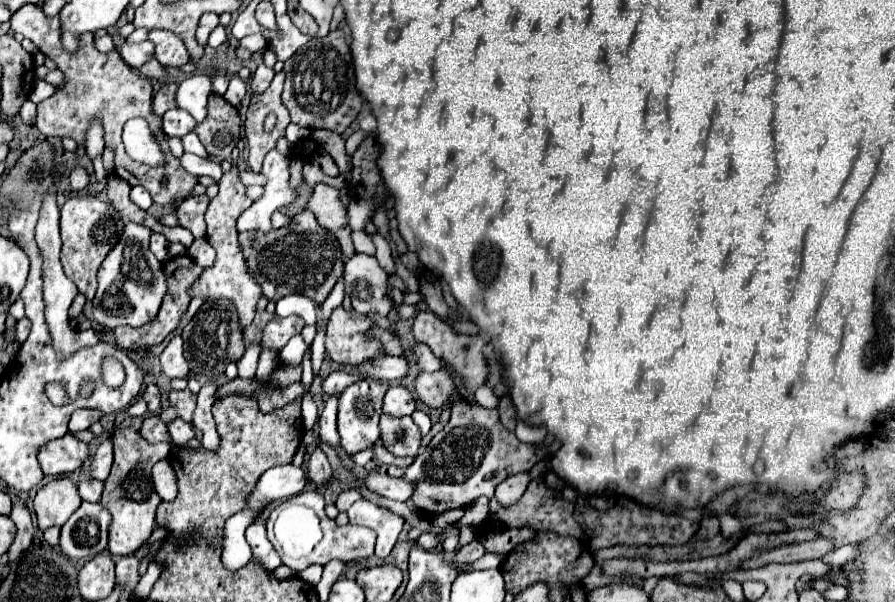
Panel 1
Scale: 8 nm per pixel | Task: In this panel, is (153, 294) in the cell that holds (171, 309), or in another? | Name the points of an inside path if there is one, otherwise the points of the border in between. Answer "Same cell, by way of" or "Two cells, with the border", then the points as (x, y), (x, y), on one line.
Two cells, with the border (113, 330), (118, 326), (140, 329), (154, 321), (155, 317), (158, 317), (163, 299), (168, 293), (164, 264)

